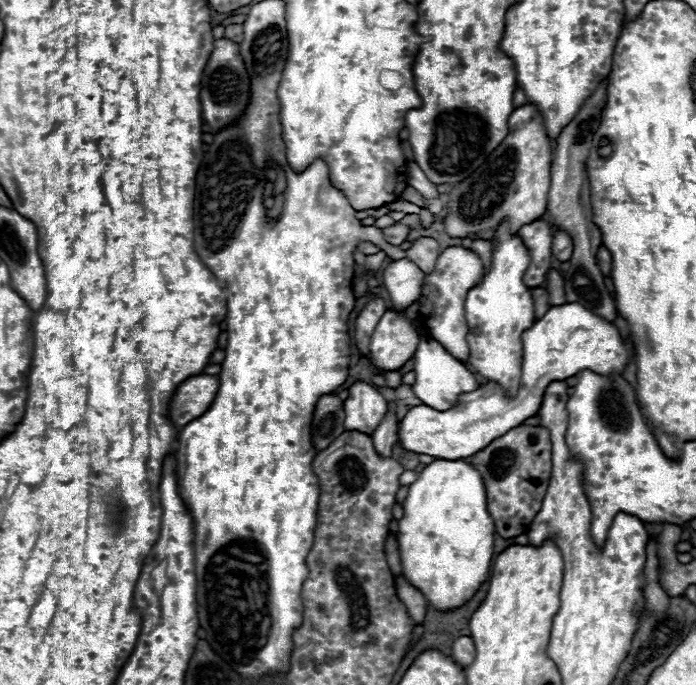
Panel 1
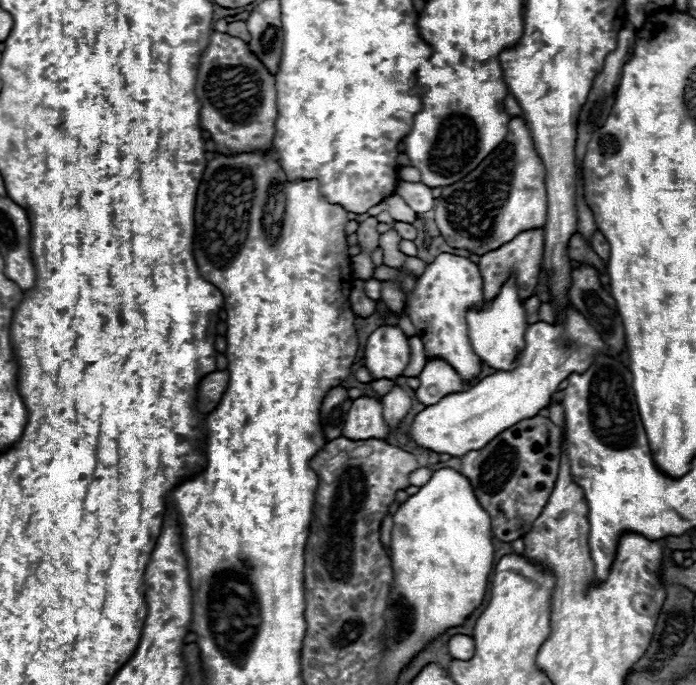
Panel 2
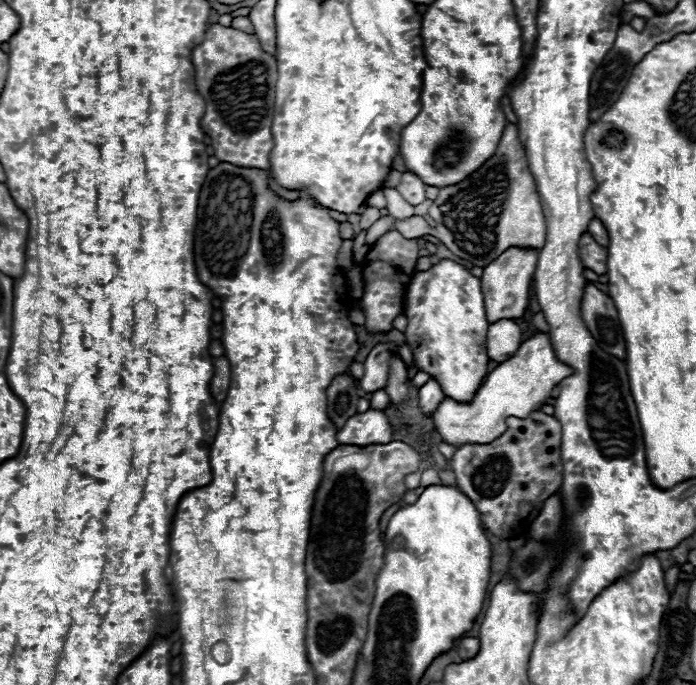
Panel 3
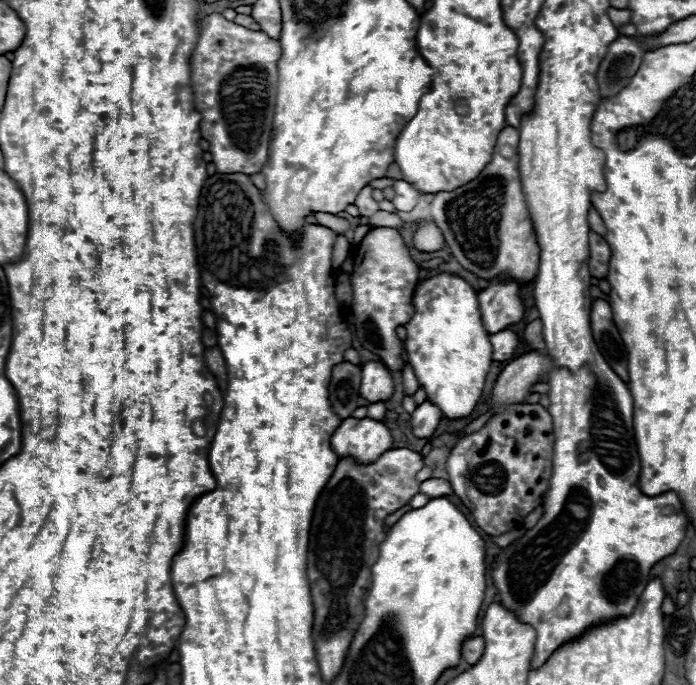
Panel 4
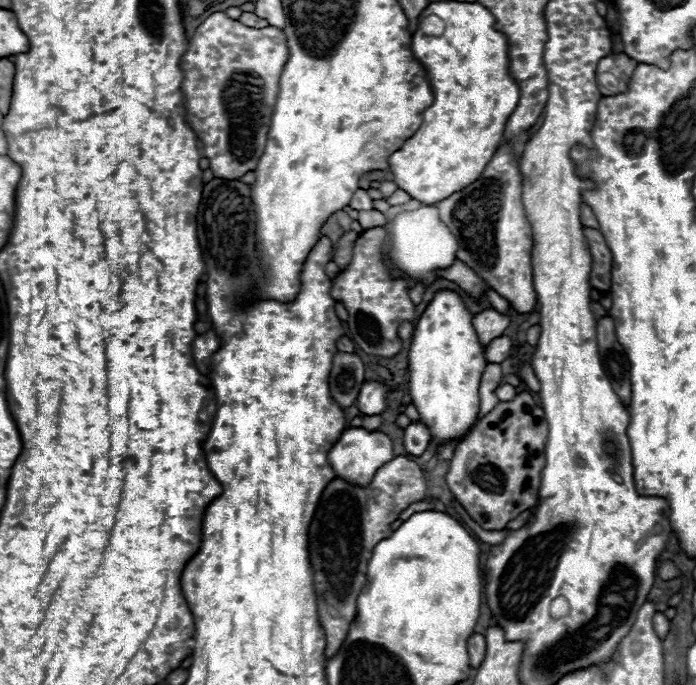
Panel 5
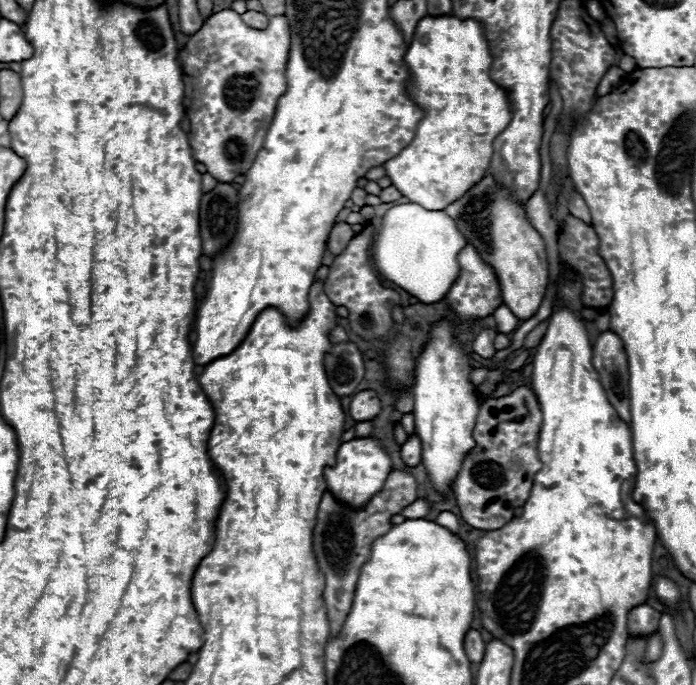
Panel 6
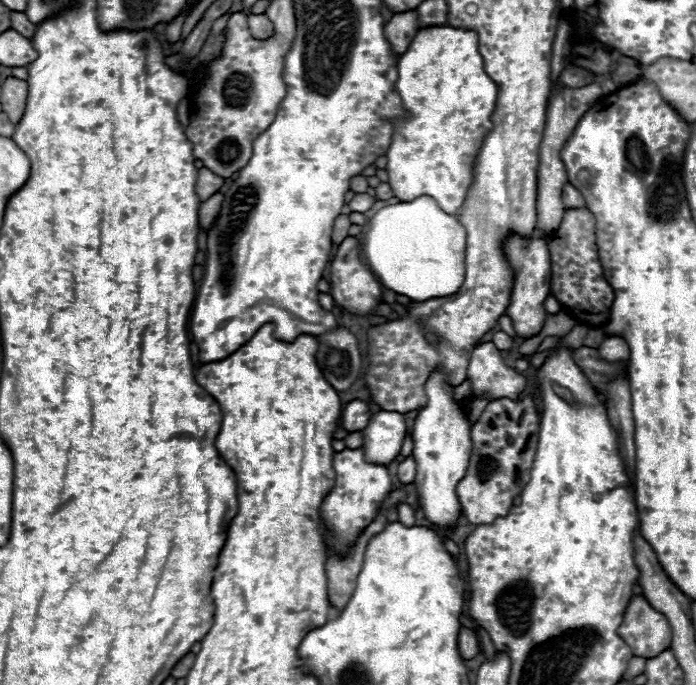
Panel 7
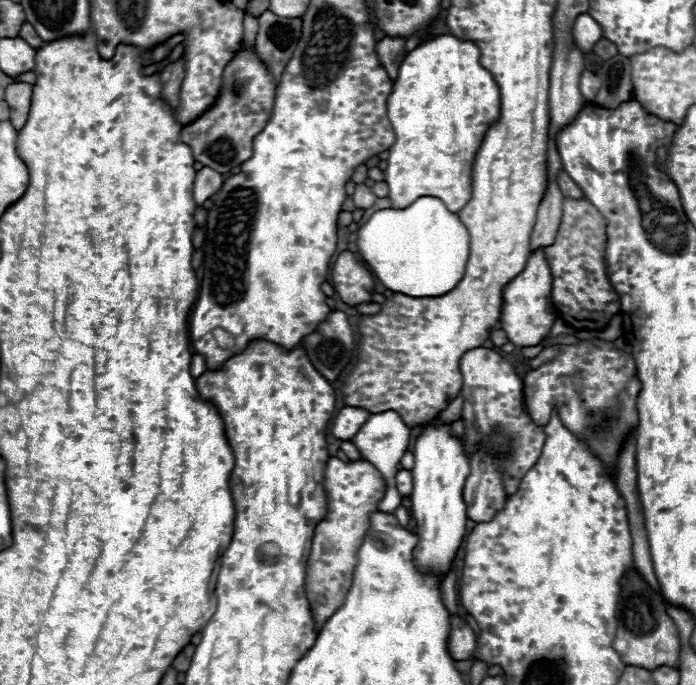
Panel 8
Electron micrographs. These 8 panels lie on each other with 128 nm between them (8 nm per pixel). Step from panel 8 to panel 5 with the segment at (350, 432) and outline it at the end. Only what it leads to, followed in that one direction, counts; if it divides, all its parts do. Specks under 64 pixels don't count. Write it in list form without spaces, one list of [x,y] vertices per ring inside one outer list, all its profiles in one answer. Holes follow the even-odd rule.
[[[364,382],[356,406],[364,416],[380,414],[386,408],[386,388],[380,382]]]

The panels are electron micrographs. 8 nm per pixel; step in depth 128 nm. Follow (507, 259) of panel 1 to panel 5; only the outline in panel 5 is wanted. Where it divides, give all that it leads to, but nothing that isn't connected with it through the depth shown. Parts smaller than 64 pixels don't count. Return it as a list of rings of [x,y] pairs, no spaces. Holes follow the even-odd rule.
[[[506,336],[494,338],[486,348],[486,362],[502,362],[502,360],[506,360],[508,354],[510,354],[510,348],[512,348],[510,338],[506,338]]]

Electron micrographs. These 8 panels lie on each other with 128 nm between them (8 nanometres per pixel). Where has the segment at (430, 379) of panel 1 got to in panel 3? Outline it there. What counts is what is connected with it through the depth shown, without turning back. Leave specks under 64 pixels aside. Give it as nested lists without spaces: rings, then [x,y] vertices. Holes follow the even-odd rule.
[[[428,380],[420,390],[418,390],[418,406],[424,416],[432,416],[438,408],[438,404],[444,400],[444,394],[438,386],[436,380]]]

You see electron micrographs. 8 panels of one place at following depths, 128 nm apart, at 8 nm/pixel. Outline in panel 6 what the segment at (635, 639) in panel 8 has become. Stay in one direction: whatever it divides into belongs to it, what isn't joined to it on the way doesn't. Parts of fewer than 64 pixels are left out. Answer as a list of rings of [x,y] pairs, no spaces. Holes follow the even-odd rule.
[[[640,604],[628,614],[628,634],[630,636],[646,636],[650,638],[660,624],[660,612],[648,604]]]

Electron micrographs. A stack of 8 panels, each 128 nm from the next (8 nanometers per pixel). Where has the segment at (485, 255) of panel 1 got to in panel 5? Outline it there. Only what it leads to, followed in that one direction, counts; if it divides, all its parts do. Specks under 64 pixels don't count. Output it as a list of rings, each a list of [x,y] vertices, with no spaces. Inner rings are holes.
[[[486,308],[478,316],[474,316],[472,324],[480,344],[486,348],[492,342],[492,338],[498,338],[500,334],[504,334],[504,330],[510,326],[510,318],[498,314],[494,308]]]

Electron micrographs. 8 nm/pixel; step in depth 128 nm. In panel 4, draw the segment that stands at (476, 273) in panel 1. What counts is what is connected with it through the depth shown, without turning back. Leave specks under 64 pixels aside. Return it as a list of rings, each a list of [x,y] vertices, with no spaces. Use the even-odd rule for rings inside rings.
[[[438,274],[416,286],[414,306],[416,314],[406,324],[408,338],[404,342],[404,348],[418,384],[426,390],[426,398],[440,408],[444,418],[466,418],[472,414],[482,396],[484,380],[492,364],[492,346],[488,340],[488,332],[484,330],[480,320],[478,294],[462,278],[452,274]]]

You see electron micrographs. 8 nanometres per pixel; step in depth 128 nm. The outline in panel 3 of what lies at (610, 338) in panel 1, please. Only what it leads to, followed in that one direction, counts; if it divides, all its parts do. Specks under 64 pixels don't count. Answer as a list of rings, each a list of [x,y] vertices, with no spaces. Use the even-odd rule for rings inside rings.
[[[534,334],[510,360],[502,362],[484,378],[470,404],[458,404],[450,398],[444,398],[444,402],[438,406],[438,412],[432,416],[434,426],[438,428],[442,440],[454,446],[468,442],[492,442],[506,430],[508,416],[516,414],[516,418],[526,418],[532,410],[540,408],[544,400],[550,398],[552,388],[568,374],[572,374],[572,368],[564,366],[564,362],[554,356],[548,334]]]

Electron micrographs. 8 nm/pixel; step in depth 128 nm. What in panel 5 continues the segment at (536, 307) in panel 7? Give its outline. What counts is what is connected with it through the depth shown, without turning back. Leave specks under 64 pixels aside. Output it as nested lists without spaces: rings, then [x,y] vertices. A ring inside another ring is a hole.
[[[500,146],[494,154],[492,162],[486,166],[482,176],[466,186],[464,190],[448,196],[444,202],[436,204],[440,220],[452,230],[456,240],[460,242],[458,258],[466,262],[478,276],[482,276],[502,298],[506,298],[516,312],[532,312],[536,308],[536,290],[534,290],[534,274],[532,274],[532,228],[524,212],[522,204],[522,176],[518,164],[510,152],[510,146]]]

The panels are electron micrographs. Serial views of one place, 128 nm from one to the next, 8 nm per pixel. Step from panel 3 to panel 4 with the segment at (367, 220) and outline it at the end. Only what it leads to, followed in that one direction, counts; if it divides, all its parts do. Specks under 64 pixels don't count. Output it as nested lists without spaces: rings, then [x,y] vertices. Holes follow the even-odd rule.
[[[364,186],[360,190],[360,194],[356,196],[356,202],[354,202],[360,210],[360,216],[372,216],[376,210],[378,210],[378,202],[372,198],[372,188],[370,186]]]

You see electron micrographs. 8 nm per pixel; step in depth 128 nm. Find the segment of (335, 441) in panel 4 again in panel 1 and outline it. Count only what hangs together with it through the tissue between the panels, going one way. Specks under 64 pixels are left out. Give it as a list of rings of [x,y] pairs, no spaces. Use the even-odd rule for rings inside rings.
[[[354,382],[350,386],[350,396],[344,400],[346,430],[358,430],[370,436],[384,418],[386,406],[386,400],[372,384]]]

